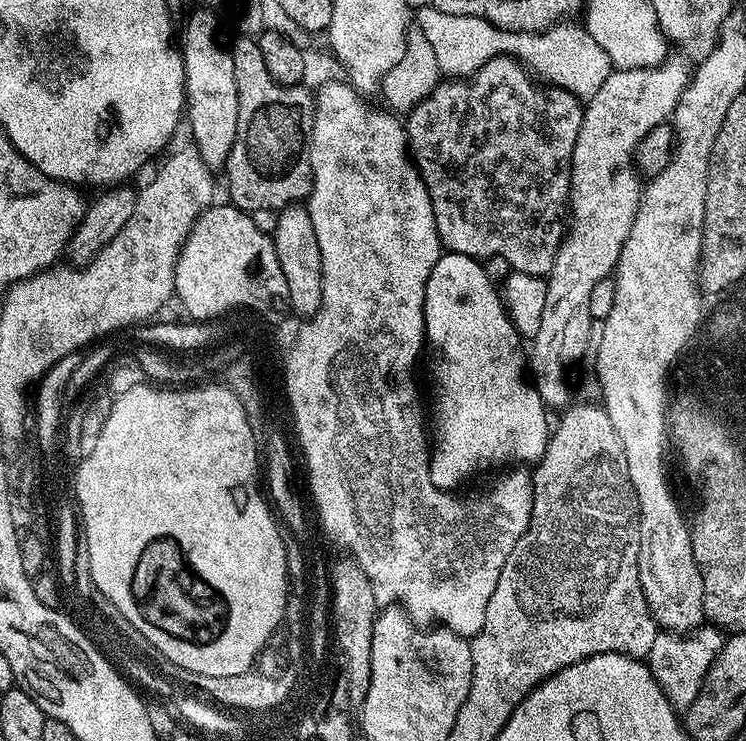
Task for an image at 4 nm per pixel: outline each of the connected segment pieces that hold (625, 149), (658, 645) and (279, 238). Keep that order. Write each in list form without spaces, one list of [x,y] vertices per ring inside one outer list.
[[[683,55],[674,56],[656,68],[612,71],[606,82],[602,82],[602,90],[584,104],[582,126],[572,155],[570,223],[554,258],[554,266],[546,277],[548,285],[542,323],[538,326],[538,334],[530,340],[530,376],[549,410],[562,410],[569,405],[568,395],[572,388],[568,385],[568,375],[594,340],[594,321],[590,314],[592,287],[594,282],[602,282],[602,278],[615,273],[622,246],[638,214],[642,176],[634,157],[642,138],[646,138],[651,128],[671,117],[688,85],[689,61]]]
[[[710,624],[701,625],[689,633],[659,631],[646,658],[648,668],[660,688],[666,693],[672,707],[678,712],[687,711],[704,685],[710,665],[721,650],[723,633]]]
[[[303,203],[287,204],[275,213],[274,220],[276,229],[271,229],[270,235],[278,254],[278,263],[282,266],[282,275],[286,278],[288,307],[300,318],[313,316],[322,300],[322,254],[318,250],[314,222]]]

